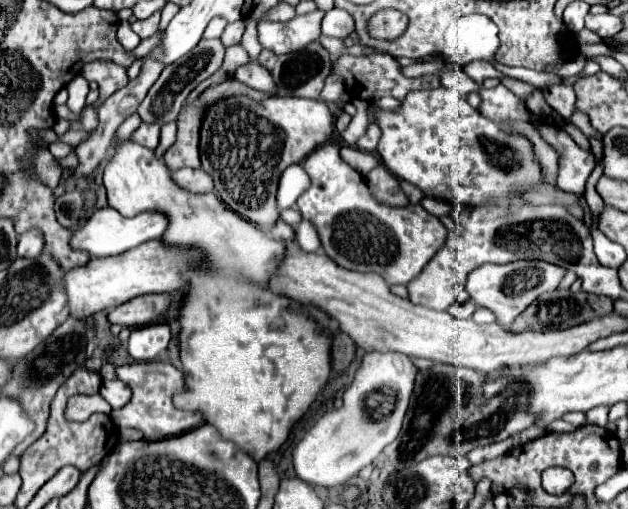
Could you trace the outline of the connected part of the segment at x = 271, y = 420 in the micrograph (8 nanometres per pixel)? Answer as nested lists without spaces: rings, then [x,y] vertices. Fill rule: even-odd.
[[[116,139],[114,141],[112,155],[110,155],[108,165],[104,169],[104,187],[106,187],[106,193],[108,193],[108,205],[114,207],[116,211],[120,211],[126,217],[134,217],[134,215],[138,215],[142,211],[166,211],[166,215],[170,215],[170,227],[166,229],[166,235],[162,235],[164,243],[198,247],[210,259],[212,267],[214,267],[212,271],[202,271],[202,273],[190,273],[188,275],[192,285],[190,285],[186,303],[182,305],[180,317],[178,317],[178,323],[180,323],[180,361],[182,361],[182,367],[184,367],[184,373],[186,373],[186,393],[176,395],[174,397],[174,405],[176,407],[184,407],[184,409],[192,409],[192,411],[202,411],[206,415],[206,421],[214,423],[214,427],[218,427],[218,431],[220,431],[220,435],[224,439],[230,439],[230,441],[238,443],[238,448],[248,453],[252,459],[256,459],[256,461],[264,459],[270,451],[276,451],[288,439],[288,431],[308,411],[308,407],[312,405],[314,397],[328,383],[330,373],[332,373],[332,367],[330,367],[330,345],[332,345],[332,339],[330,339],[330,335],[328,333],[324,335],[320,331],[320,327],[312,319],[308,319],[306,315],[292,313],[290,309],[284,309],[286,307],[284,303],[288,303],[286,297],[272,295],[270,291],[258,287],[258,283],[264,283],[270,277],[270,273],[274,271],[274,267],[278,265],[278,261],[280,261],[280,257],[284,253],[284,245],[274,241],[274,239],[270,239],[268,235],[264,235],[262,231],[252,227],[250,223],[246,223],[238,213],[230,211],[214,193],[192,193],[192,191],[186,191],[184,187],[180,187],[178,183],[174,183],[172,171],[166,167],[166,163],[162,159],[158,159],[152,149],[146,149],[146,147],[138,145],[138,143],[134,143],[132,139]]]

